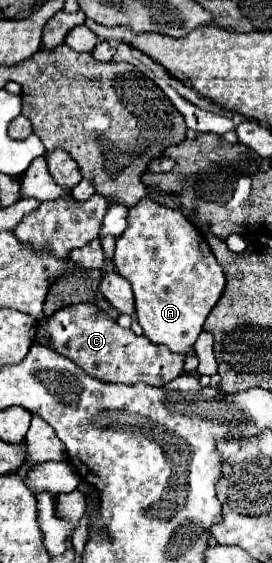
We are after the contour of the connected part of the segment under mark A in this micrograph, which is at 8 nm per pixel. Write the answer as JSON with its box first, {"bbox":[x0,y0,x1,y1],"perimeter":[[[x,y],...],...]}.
{"bbox":[113,196,225,354],"perimeter":[[[145,196],[137,206],[129,210],[127,228],[117,238],[113,262],[115,262],[115,270],[123,278],[127,278],[133,288],[135,316],[143,328],[143,334],[153,344],[165,344],[171,352],[185,354],[187,348],[195,344],[209,312],[219,302],[225,288],[223,268],[217,264],[205,236],[179,210],[165,208],[159,202]]]}

